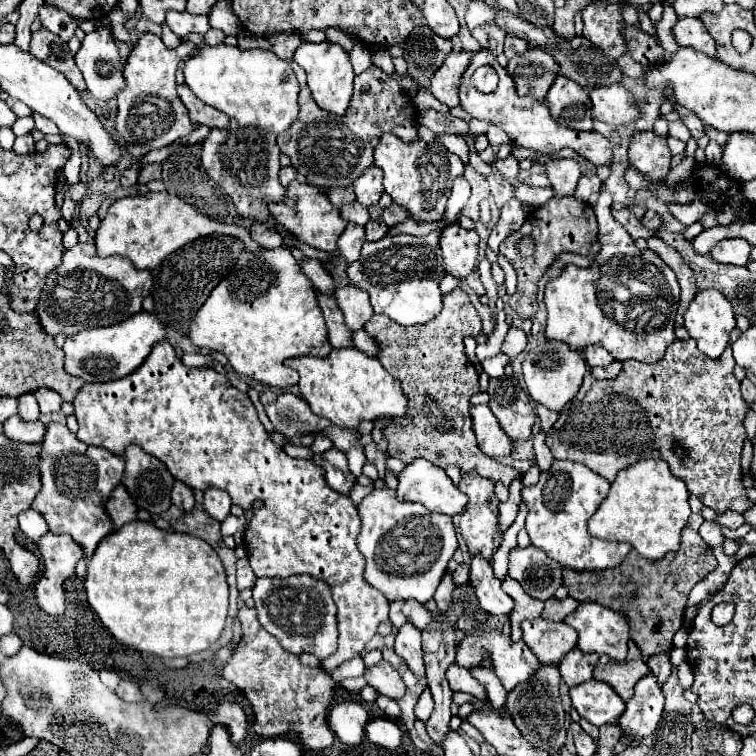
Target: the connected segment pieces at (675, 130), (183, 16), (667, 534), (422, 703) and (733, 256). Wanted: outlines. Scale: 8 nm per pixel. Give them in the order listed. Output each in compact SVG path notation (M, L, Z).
M671 122L669 124L669 136L677 138L677 140L683 140L683 142L687 142L691 138L691 134L689 134L689 130L683 122Z
M175 10L167 12L167 26L177 36L187 36L189 32L205 34L211 28L207 16L201 16L201 14L195 16L195 14L189 14L189 12L175 12Z
M641 460L617 474L607 498L589 518L589 534L601 540L629 542L643 558L659 560L679 548L679 534L691 516L687 500L685 482L675 478L663 460Z
M425 688L414 708L415 718L421 722L427 722L431 712L433 712L433 696L431 696L429 688Z
M725 238L711 250L711 256L721 264L745 266L749 260L749 252L751 244L745 238Z

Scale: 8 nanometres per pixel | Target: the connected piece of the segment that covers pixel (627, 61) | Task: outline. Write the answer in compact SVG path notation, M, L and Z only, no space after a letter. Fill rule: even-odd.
M628 54L619 57L616 62L621 71L632 78L639 78L643 75L644 67L633 60Z

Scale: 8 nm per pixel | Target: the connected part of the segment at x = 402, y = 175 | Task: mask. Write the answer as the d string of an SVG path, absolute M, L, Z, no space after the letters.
M393 134L381 136L375 148L375 166L383 170L383 188L393 198L395 204L409 210L411 218L417 222L441 220L445 204L451 196L453 178L463 172L463 162L457 154L449 152L441 142L403 142Z

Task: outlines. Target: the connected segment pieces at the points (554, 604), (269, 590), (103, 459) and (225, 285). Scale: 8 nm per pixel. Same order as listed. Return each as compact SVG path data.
M571 596L565 598L565 600L559 600L559 598L549 598L545 602L545 608L543 608L543 618L545 620L553 620L553 622L563 622L563 618L567 614L571 614L575 608L579 606L577 600L573 600Z
M311 576L257 578L253 586L253 600L261 626L265 626L287 652L295 656L307 652L319 660L327 660L333 652L337 652L335 602L325 582Z
M53 422L47 426L39 470L43 486L31 508L43 514L53 534L69 534L77 540L85 550L85 560L89 560L97 544L115 530L105 512L105 500L109 500L113 488L121 484L123 460L105 448L81 442L65 424Z
M285 246L265 250L265 254L261 254L259 258L249 250L241 252L235 274L231 278L221 280L215 286L215 290L209 294L209 298L193 318L193 324L189 328L189 340L199 348L211 348L225 354L235 372L273 388L289 388L299 380L297 372L285 366L287 358L303 354L327 356L331 350L325 320L313 294L313 284L299 270L299 262L291 256L291 252Z

